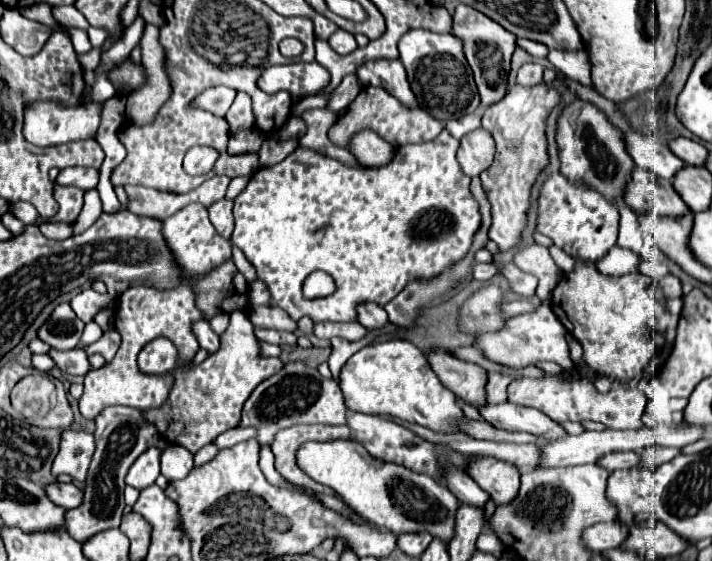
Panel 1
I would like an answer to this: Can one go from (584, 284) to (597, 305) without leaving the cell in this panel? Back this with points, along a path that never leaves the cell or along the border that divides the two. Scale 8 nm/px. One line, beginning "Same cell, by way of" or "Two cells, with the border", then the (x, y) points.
Same cell, by way of (585, 294)

